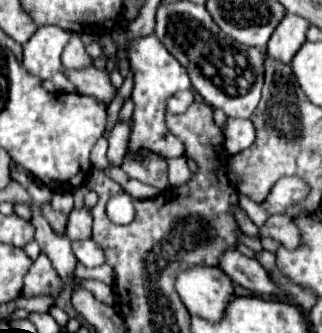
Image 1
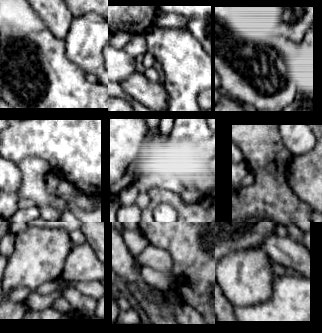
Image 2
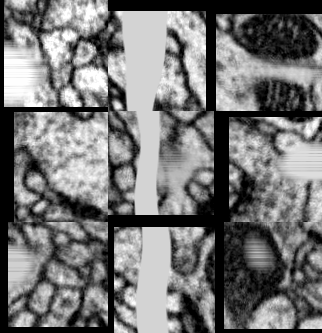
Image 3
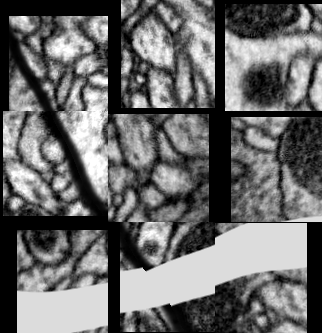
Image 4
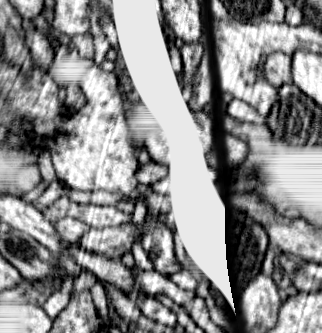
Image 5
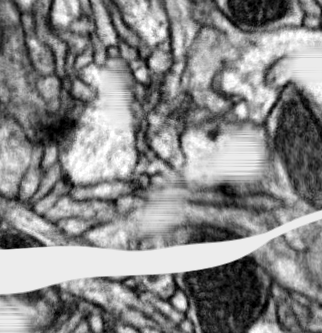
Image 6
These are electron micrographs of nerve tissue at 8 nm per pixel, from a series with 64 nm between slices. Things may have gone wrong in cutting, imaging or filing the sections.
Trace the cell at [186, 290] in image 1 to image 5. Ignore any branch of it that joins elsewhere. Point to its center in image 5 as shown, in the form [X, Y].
[257, 308]

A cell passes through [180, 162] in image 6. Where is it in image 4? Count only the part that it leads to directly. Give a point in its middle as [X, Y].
[137, 134]

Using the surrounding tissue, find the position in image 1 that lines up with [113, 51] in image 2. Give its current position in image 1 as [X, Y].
[77, 49]

